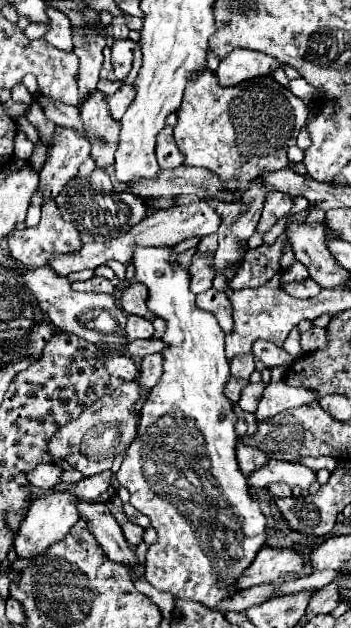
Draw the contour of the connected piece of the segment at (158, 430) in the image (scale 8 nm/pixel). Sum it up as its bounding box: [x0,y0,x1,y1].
[115,246,265,608]

